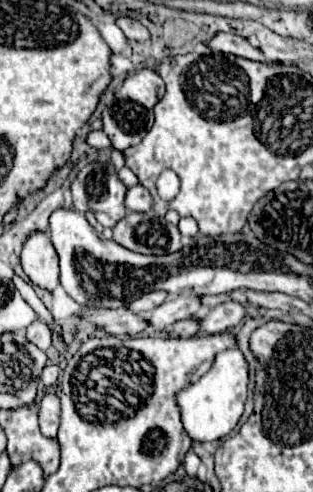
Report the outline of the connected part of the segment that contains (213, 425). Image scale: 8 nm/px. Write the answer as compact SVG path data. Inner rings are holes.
M237 348L223 350L215 356L213 366L197 382L179 390L175 400L181 410L181 422L185 432L193 442L215 442L227 436L239 422L243 414L243 404L247 400L247 362Z

